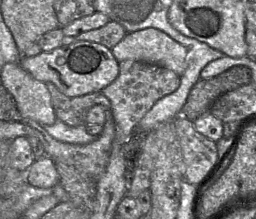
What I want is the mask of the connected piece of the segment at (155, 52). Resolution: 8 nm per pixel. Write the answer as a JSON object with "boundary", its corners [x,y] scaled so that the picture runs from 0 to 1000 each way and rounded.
{"boundary":[[[605,128],[496,151],[438,237],[461,283],[531,274],[602,292],[672,320],[699,352],[727,311],[723,215]]]}

